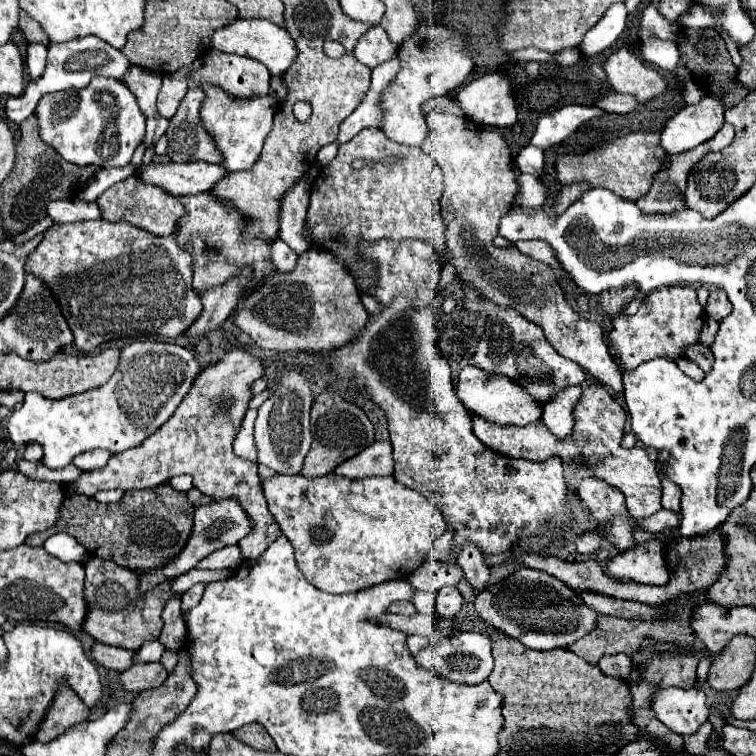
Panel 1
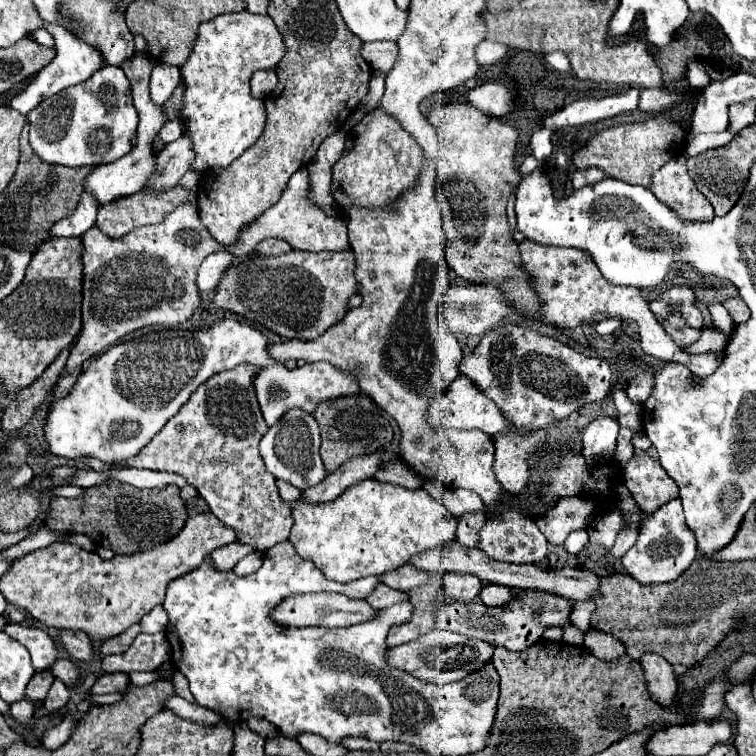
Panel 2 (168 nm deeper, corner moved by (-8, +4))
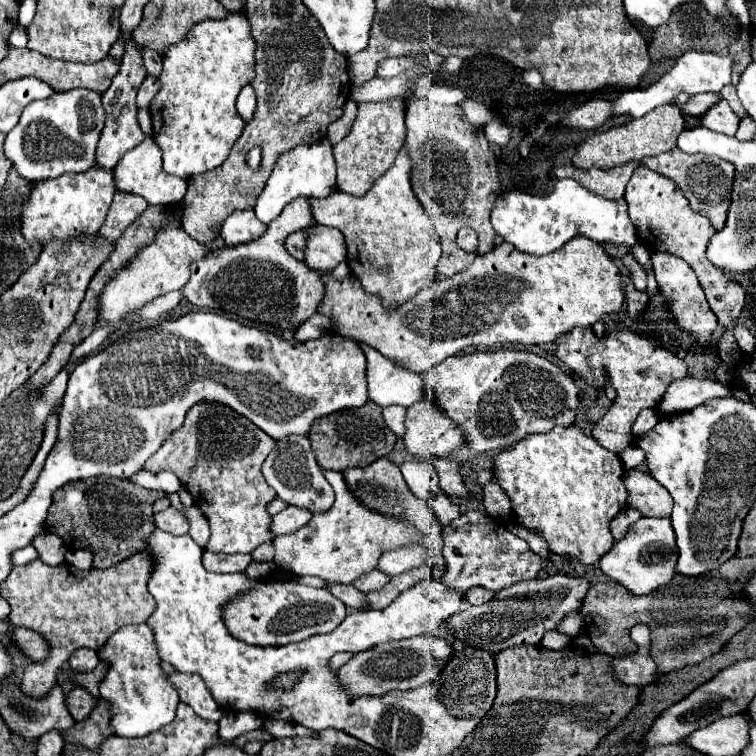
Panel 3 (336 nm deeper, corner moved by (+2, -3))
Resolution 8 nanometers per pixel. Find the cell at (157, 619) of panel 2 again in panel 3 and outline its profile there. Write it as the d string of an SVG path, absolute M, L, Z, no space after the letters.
M146 623L118 629L110 637L108 645L104 645L98 653L110 663L110 669L100 683L100 697L112 703L112 729L116 735L144 737L172 723L180 697L166 679L166 673L160 669L160 659L152 641L152 629Z

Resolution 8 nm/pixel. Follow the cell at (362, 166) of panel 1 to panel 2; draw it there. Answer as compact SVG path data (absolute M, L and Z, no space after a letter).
M374 108L350 130L344 154L334 164L332 180L334 200L340 206L340 210L352 204L360 204L366 208L388 206L402 192L406 192L406 188L410 190L416 184L422 160L424 160L422 148L398 124L398 120L390 118L390 114L382 112L382 108Z

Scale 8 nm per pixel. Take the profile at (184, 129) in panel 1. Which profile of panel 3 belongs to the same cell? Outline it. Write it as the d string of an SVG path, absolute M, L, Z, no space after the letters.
M118 191L114 195L112 207L110 207L100 231L104 231L104 235L108 235L108 239L118 239L122 235L122 231L146 211L146 207L148 207L146 199L142 199L134 193L128 193L128 191Z

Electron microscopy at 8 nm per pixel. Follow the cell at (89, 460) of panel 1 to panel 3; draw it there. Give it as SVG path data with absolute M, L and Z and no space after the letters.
M138 471L136 475L130 477L134 485L140 485L144 489L160 489L164 493L176 493L180 489L180 481L174 473L170 471L160 471L160 473L148 473L148 471Z

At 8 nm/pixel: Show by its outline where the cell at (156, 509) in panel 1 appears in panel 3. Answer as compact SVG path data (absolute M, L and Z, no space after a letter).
M92 477L74 481L52 495L46 517L46 531L58 535L68 549L88 549L94 555L94 567L112 567L134 553L144 551L146 539L156 531L154 503L166 497L164 491L150 491L128 479Z

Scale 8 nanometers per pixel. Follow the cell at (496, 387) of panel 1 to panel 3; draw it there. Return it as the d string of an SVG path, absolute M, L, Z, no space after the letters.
M426 397L416 401L414 405L408 407L406 415L406 437L404 437L404 447L422 459L432 459L432 457L448 457L452 451L460 449L466 443L466 433L464 429L450 419L442 409L434 407Z

